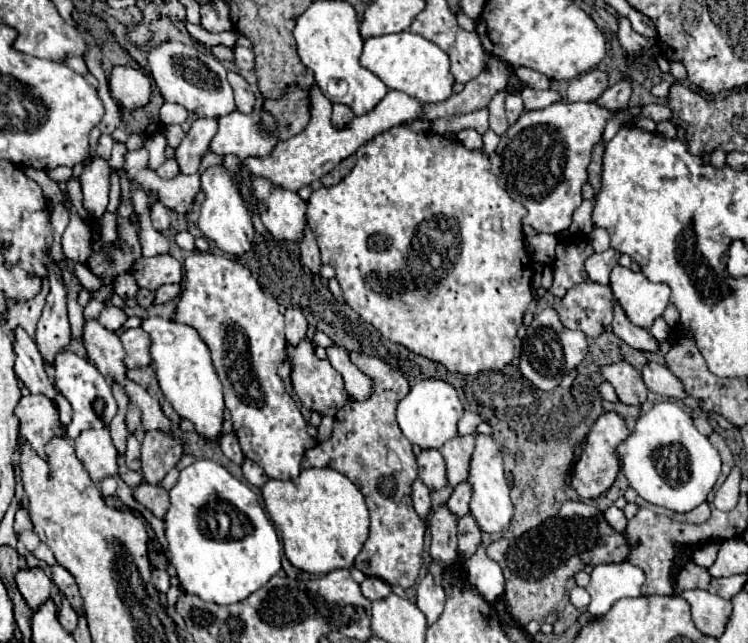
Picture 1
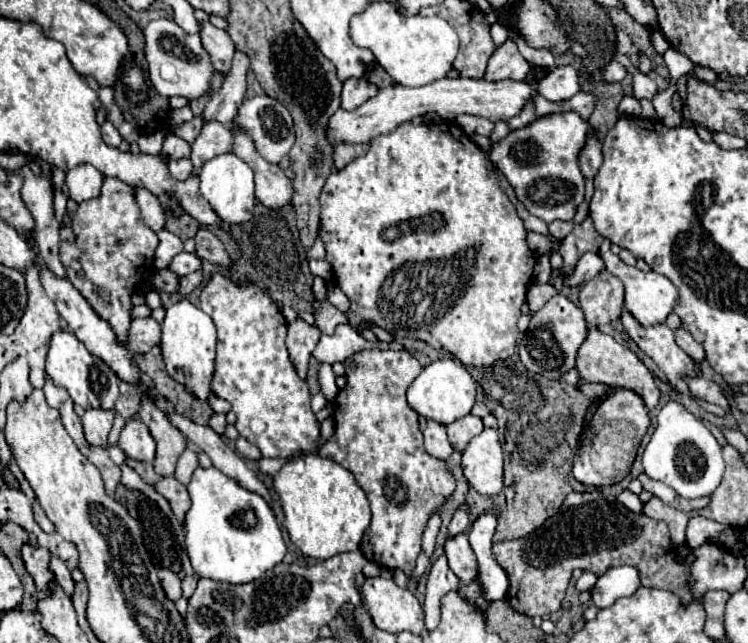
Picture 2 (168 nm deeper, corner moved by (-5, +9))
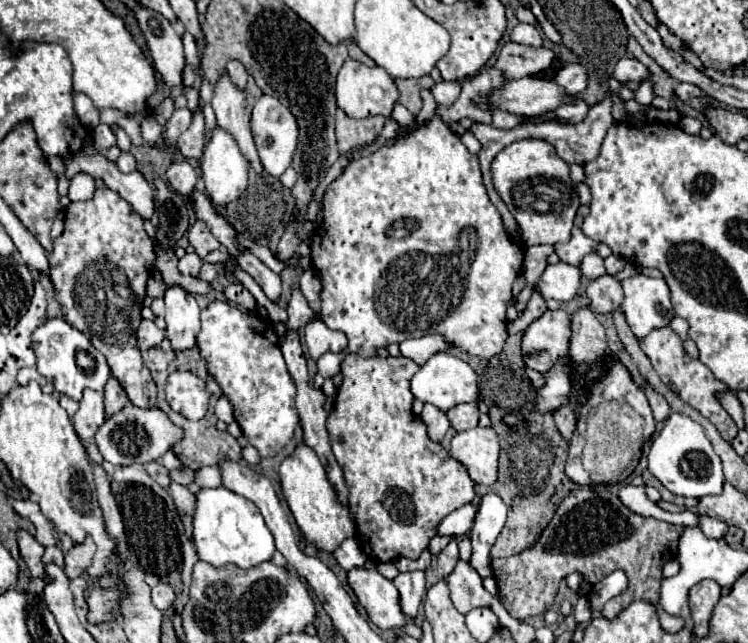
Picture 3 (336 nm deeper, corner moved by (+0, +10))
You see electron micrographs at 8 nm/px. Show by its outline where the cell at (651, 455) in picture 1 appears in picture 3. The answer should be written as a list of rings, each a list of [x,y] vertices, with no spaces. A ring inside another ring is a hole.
[[[671,413],[661,433],[655,437],[647,459],[649,459],[649,471],[675,495],[701,499],[705,495],[719,495],[723,491],[725,477],[723,477],[721,459],[713,451],[701,425],[691,421],[687,415]]]

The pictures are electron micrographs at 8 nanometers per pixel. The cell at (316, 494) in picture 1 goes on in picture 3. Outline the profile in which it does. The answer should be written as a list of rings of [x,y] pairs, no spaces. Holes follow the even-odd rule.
[[[299,443],[295,447],[295,451],[281,463],[279,477],[281,477],[283,495],[289,503],[289,509],[293,513],[301,533],[317,549],[331,553],[339,547],[339,543],[343,539],[353,537],[353,515],[345,505],[341,505],[337,501],[337,491],[333,489],[333,485],[329,485],[325,467],[321,465],[319,457],[315,455],[315,451],[311,447],[307,447],[305,443]]]

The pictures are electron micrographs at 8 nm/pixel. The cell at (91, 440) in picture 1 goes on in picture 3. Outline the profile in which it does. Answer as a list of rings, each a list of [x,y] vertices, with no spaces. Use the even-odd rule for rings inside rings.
[[[85,389],[83,399],[79,401],[79,411],[73,415],[73,425],[77,435],[85,441],[91,439],[97,427],[105,421],[103,413],[103,393]]]

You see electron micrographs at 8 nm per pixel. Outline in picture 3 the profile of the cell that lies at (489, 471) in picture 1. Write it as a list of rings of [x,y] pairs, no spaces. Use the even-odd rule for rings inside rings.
[[[473,427],[457,433],[449,453],[467,467],[469,477],[477,485],[489,487],[497,481],[499,439],[491,427]]]

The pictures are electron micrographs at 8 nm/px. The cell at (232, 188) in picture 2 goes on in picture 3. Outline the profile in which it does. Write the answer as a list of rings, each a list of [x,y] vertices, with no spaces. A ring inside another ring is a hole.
[[[219,125],[213,127],[211,131],[211,139],[205,145],[205,153],[201,157],[201,169],[203,169],[203,181],[205,181],[205,189],[211,197],[211,201],[215,205],[227,205],[231,201],[237,201],[241,197],[241,193],[247,189],[247,171],[249,171],[249,161],[243,157],[243,153],[239,151],[237,141],[233,139],[233,135],[229,135],[225,129],[221,129]]]

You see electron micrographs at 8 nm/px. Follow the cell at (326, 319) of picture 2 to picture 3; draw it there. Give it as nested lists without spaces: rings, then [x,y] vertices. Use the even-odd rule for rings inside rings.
[[[293,285],[293,287],[291,287],[291,301],[289,301],[287,313],[289,313],[289,321],[287,321],[287,329],[289,331],[307,325],[307,323],[315,317],[313,311],[309,309],[307,299],[303,297],[299,285]]]

